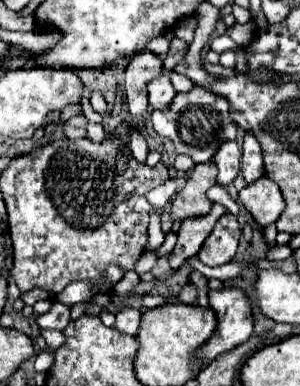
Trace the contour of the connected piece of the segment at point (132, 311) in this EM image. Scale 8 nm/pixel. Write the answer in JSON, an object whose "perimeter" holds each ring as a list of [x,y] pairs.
{"perimeter":[[[122,306],[120,312],[116,314],[116,324],[114,324],[116,330],[120,330],[122,334],[128,334],[128,336],[138,336],[138,328],[140,328],[140,312],[136,308],[130,308],[130,306]]]}

